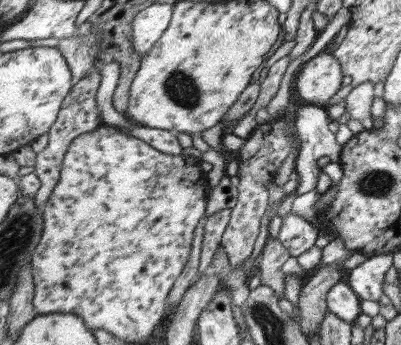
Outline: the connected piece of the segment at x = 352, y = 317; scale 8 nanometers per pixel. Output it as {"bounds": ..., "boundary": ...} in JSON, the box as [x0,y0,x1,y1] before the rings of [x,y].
{"bounds":[327,282,361,323],"boundary":[[[338,282],[327,293],[327,308],[342,320],[354,323],[361,314],[360,298],[347,282]]]}

